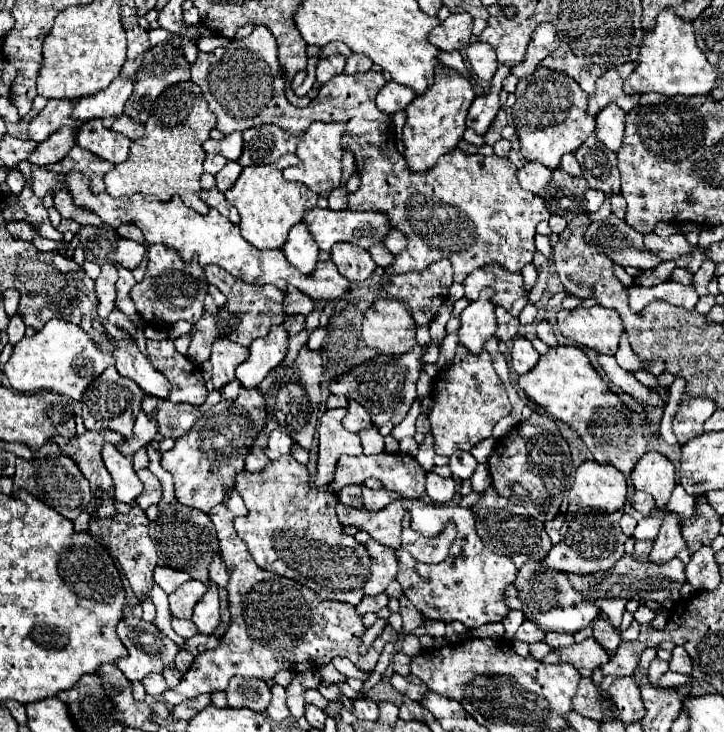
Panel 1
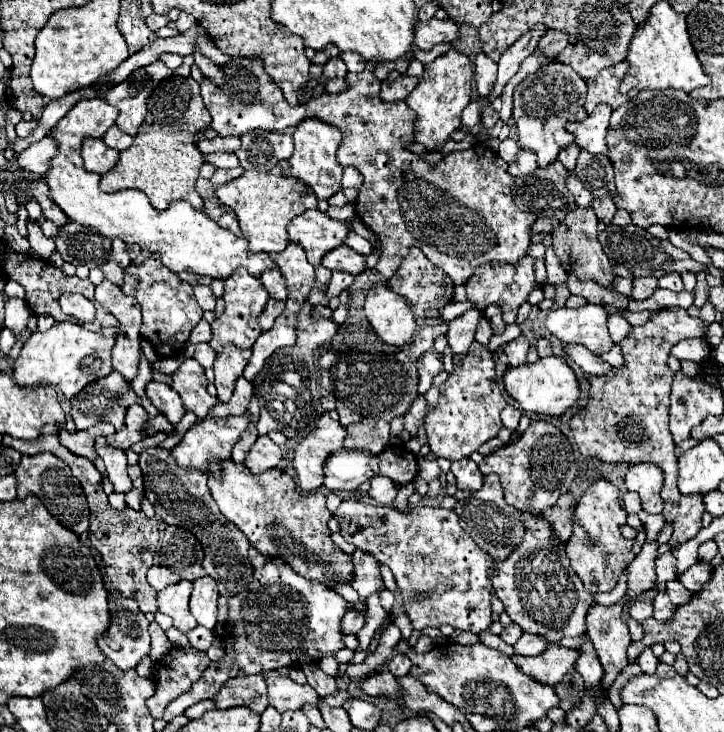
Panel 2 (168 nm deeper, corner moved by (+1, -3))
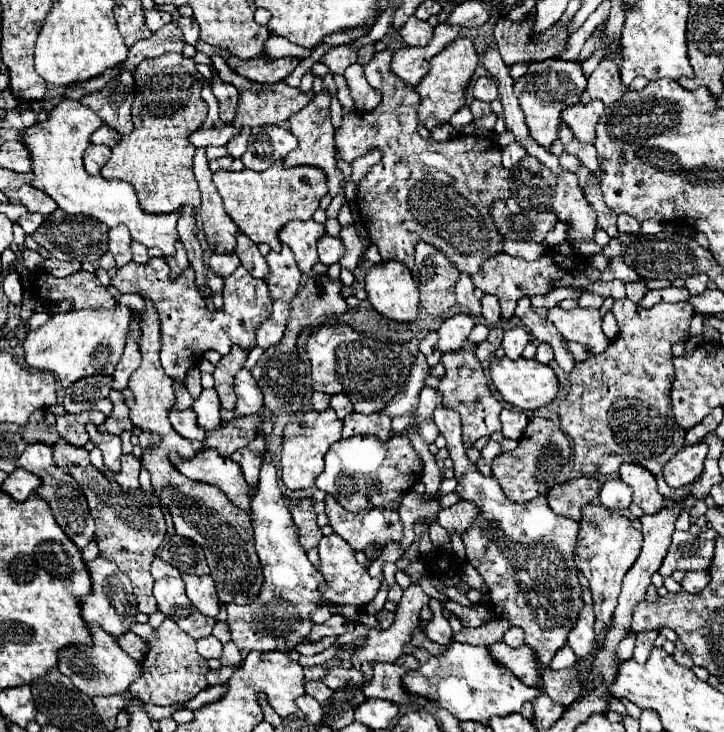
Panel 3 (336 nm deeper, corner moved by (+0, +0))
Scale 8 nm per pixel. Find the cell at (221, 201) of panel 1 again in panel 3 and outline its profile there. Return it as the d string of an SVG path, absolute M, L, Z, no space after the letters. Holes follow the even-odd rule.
M203 147L195 149L193 173L199 183L199 191L201 191L201 199L203 199L199 209L195 209L195 213L205 231L207 245L215 253L231 253L237 245L239 227L231 221L231 217L227 217L221 197L219 197L219 193L215 193L215 185L211 181L213 173L207 165Z

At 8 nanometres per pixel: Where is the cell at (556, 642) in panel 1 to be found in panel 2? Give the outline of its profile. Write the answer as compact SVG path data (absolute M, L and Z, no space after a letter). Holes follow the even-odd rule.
M522 634L520 640L512 646L514 648L514 654L540 654L542 648L546 648L548 642L542 638L542 636L536 636L536 634Z

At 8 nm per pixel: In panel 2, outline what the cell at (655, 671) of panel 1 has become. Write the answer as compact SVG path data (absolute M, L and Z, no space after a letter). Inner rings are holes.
M644 648L644 650L642 650L642 656L638 656L636 664L642 668L642 672L646 672L646 674L654 674L654 672L656 672L658 658L652 654L650 648Z

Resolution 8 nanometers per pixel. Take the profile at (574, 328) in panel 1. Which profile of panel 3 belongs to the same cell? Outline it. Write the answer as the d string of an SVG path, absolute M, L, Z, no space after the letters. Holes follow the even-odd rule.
M553 307L553 309L549 309L547 319L557 327L557 331L567 341L581 343L593 355L603 353L609 345L609 339L605 337L605 333L601 329L603 317L601 317L599 309L583 309L583 307L561 309L561 307Z

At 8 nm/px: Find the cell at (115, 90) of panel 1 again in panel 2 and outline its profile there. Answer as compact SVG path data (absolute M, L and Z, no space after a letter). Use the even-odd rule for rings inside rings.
M102 98L80 100L56 124L52 132L58 144L58 152L50 162L46 182L50 188L50 198L72 222L96 228L108 238L120 238L126 244L138 244L140 248L158 252L162 256L162 264L172 272L188 270L200 276L228 278L236 268L246 268L254 278L258 278L262 270L276 268L276 264L266 252L250 254L246 238L238 238L230 230L220 228L204 212L194 210L190 202L172 202L168 210L160 212L150 206L146 194L140 190L122 190L114 194L102 192L98 186L98 174L90 174L84 170L82 160L78 160L78 152L82 148L84 138L102 138L104 132L116 122L116 118L118 110L108 106Z

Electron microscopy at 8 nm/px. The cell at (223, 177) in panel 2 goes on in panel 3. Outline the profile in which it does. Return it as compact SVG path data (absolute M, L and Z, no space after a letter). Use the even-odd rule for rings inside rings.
M221 157L221 159L215 159L209 163L209 167L213 171L221 171L221 169L227 169L227 171L241 171L245 169L241 159L233 159L233 157Z

